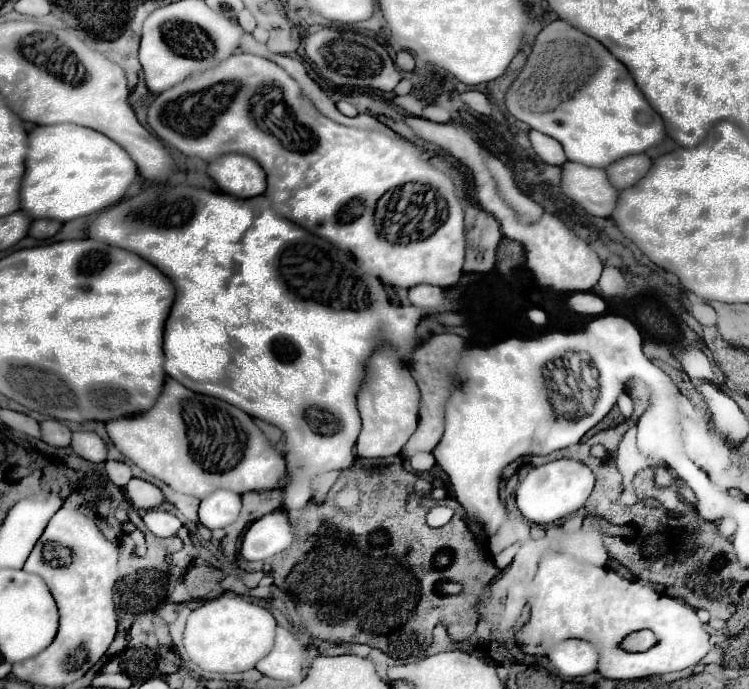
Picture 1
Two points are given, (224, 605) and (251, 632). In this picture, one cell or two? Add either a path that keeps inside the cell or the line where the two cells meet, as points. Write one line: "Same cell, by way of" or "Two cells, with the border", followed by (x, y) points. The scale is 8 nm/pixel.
Same cell, by way of (237, 619)

